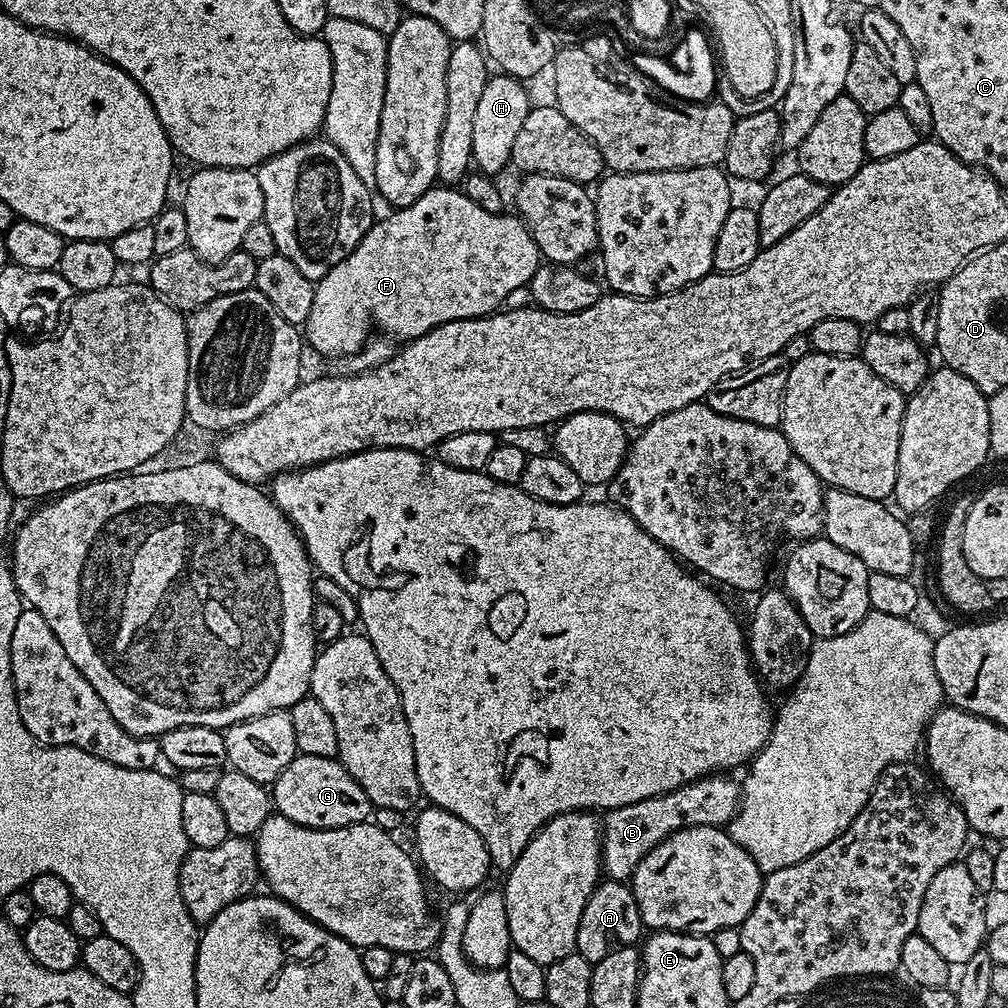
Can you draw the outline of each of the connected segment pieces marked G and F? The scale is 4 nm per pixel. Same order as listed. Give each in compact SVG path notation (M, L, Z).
M296 755L278 774L270 788L270 800L275 811L307 828L341 828L351 824L362 824L374 812L374 806L366 798L362 786L344 769L339 759L314 758Z
M434 186L418 202L414 202L405 208L398 208L389 211L385 220L377 219L369 232L358 242L358 246L338 266L331 270L318 281L315 281L316 293L314 294L314 306L310 306L310 318L302 325L303 335L306 337L306 344L313 348L320 356L345 356L351 358L368 343L373 335L372 324L381 328L383 335L388 338L397 336L400 342L417 340L422 334L434 330L438 325L455 320L475 320L477 316L490 316L501 307L500 304L511 292L523 289L532 280L532 275L540 268L542 257L530 230L524 225L519 215L490 214L490 210L482 210L482 206L470 202L463 190L456 186Z

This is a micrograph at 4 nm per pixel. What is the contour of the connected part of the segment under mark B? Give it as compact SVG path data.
M731 775L704 776L661 796L605 811L602 816L602 868L607 879L631 881L638 862L642 862L642 858L646 858L654 846L678 830L690 826L718 828L729 824L740 808L742 788L728 776Z

